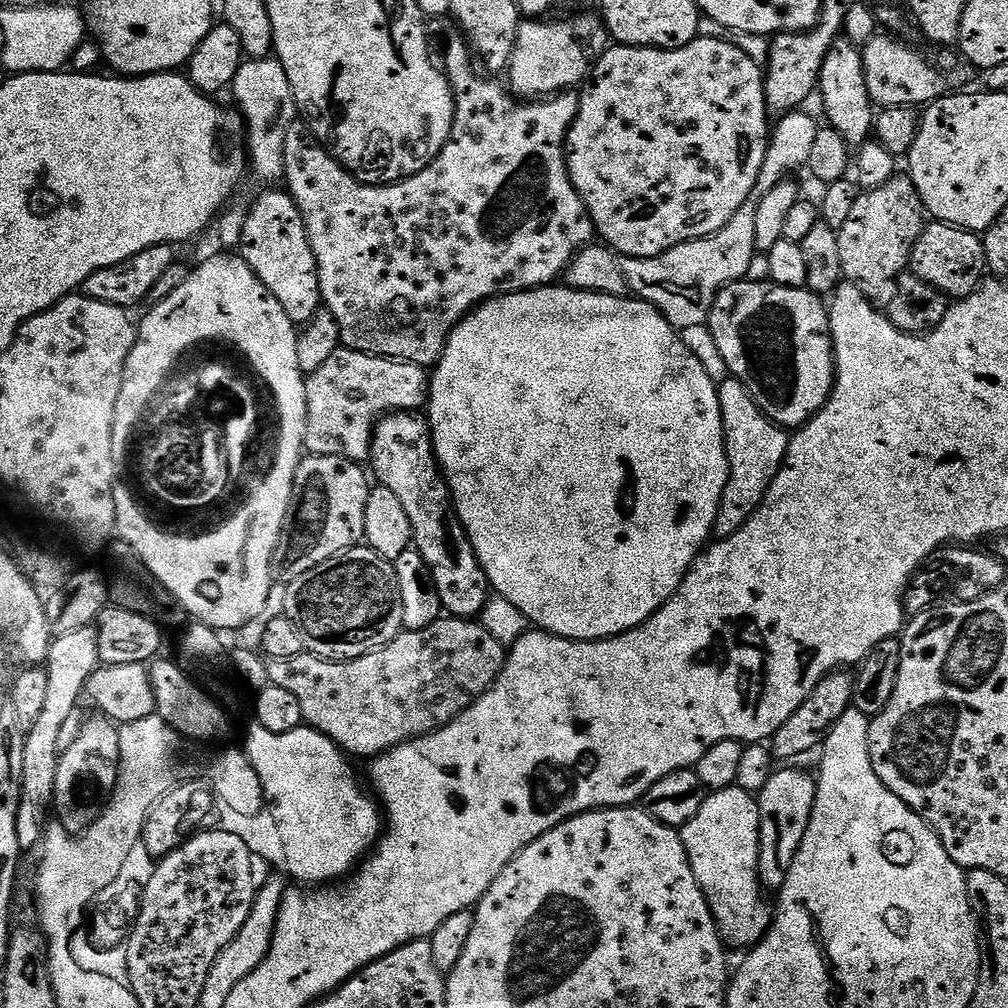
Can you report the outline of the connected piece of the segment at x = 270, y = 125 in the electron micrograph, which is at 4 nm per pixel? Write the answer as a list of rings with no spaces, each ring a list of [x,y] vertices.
[[[272,56],[258,60],[247,59],[240,65],[230,92],[236,96],[246,118],[251,176],[253,174],[258,181],[268,182],[270,186],[281,183],[285,174],[287,131],[297,123],[299,117],[297,100],[285,70],[279,60]]]

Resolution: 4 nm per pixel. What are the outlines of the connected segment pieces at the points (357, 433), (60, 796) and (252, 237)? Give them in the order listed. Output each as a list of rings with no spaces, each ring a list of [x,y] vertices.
[[[341,346],[306,380],[308,421],[304,447],[314,456],[341,456],[364,462],[372,455],[372,434],[376,424],[389,412],[420,410],[428,403],[430,376],[417,364],[371,356]]]
[[[92,714],[85,719],[84,725],[78,730],[78,738],[68,750],[60,753],[58,762],[58,778],[56,789],[52,795],[54,812],[58,822],[67,832],[79,834],[86,831],[100,817],[104,805],[112,798],[112,792],[116,788],[116,779],[120,769],[120,730],[107,716]]]
[[[278,190],[266,191],[270,192],[262,193],[261,191],[255,197],[239,247],[242,249],[245,262],[254,270],[254,274],[258,274],[258,278],[267,286],[270,294],[274,294],[274,298],[278,298],[278,302],[282,302],[284,313],[292,319],[293,324],[304,326],[322,308],[320,283],[316,273],[316,259],[308,241],[306,226],[302,222],[302,214],[294,202],[294,198],[286,190],[280,190],[280,192],[274,192]]]

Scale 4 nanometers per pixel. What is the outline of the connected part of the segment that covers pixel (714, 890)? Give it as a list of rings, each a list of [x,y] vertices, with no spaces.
[[[735,786],[709,791],[698,814],[694,814],[694,818],[690,818],[690,822],[686,822],[684,827],[679,829],[679,834],[688,855],[690,870],[694,870],[694,878],[698,878],[698,886],[710,906],[712,917],[720,931],[720,939],[731,947],[733,944],[736,948],[744,948],[743,950],[755,948],[756,943],[768,933],[774,911],[773,905],[764,901],[766,892],[760,886],[758,874],[760,806],[757,797]]]

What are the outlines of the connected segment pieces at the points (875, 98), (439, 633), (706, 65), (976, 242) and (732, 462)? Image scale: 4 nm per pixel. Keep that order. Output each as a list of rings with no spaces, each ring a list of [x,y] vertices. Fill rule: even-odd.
[[[877,34],[870,43],[863,45],[862,51],[864,54],[864,69],[866,70],[866,86],[868,87],[868,93],[872,96],[873,105],[879,106],[881,109],[885,108],[915,108],[919,109],[921,106],[927,106],[933,104],[935,100],[939,100],[941,96],[945,95],[949,91],[948,88],[948,76],[940,68],[935,68],[922,53],[916,48],[911,48],[908,44],[903,44],[902,41],[896,40],[900,38],[893,38],[888,34]]]
[[[441,618],[422,630],[399,632],[386,646],[375,648],[372,652],[367,652],[366,655],[353,660],[333,660],[317,656],[308,650],[305,650],[301,656],[294,658],[271,658],[268,660],[268,679],[271,683],[282,686],[282,690],[290,690],[290,694],[294,694],[294,698],[298,698],[298,706],[302,706],[304,724],[307,727],[316,729],[323,736],[328,736],[349,757],[368,756],[367,758],[375,758],[381,756],[383,752],[390,751],[391,748],[397,748],[398,745],[404,744],[408,740],[436,732],[442,726],[449,724],[455,716],[462,714],[462,710],[469,708],[485,690],[496,683],[501,670],[504,668],[505,659],[505,645],[500,644],[498,638],[494,638],[494,634],[490,634],[490,630],[483,628],[475,619]]]
[[[706,36],[691,40],[686,46],[681,48],[635,48],[629,44],[616,44],[607,50],[599,53],[600,61],[595,61],[594,67],[590,72],[590,79],[583,85],[582,95],[580,97],[580,113],[574,118],[574,122],[568,131],[568,143],[566,145],[566,155],[568,158],[568,173],[572,179],[572,184],[578,190],[578,194],[582,198],[582,202],[588,208],[588,213],[592,219],[592,225],[596,227],[599,239],[603,241],[607,247],[615,250],[621,257],[633,256],[634,258],[654,258],[658,254],[662,254],[666,250],[670,250],[679,244],[685,244],[691,240],[701,240],[703,236],[712,236],[718,230],[722,230],[726,226],[726,222],[730,222],[730,218],[734,218],[734,214],[738,214],[738,210],[752,196],[754,186],[758,182],[758,174],[762,170],[762,162],[768,153],[768,145],[770,143],[770,113],[768,103],[766,102],[766,94],[764,93],[764,73],[765,69],[761,65],[754,62],[754,58],[750,58],[741,48],[728,43],[727,40],[717,40],[714,36]]]
[[[943,222],[925,223],[910,261],[913,274],[922,278],[922,282],[930,282],[930,286],[942,290],[949,298],[963,298],[976,291],[985,279],[987,268],[988,255],[983,239],[968,228]]]
[[[729,378],[718,384],[720,393],[720,413],[724,423],[724,449],[728,455],[728,481],[718,506],[716,526],[717,537],[732,536],[752,515],[758,511],[768,493],[768,487],[784,467],[784,456],[788,453],[789,433],[775,424],[746,390],[740,380]]]

